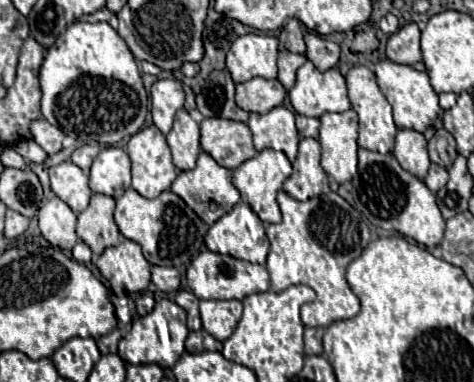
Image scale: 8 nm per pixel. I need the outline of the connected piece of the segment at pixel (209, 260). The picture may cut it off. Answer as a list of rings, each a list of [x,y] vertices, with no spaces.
[[[211,251],[199,253],[187,269],[187,283],[197,299],[243,299],[251,293],[269,289],[269,273],[263,265],[247,263],[231,255],[219,255]]]

